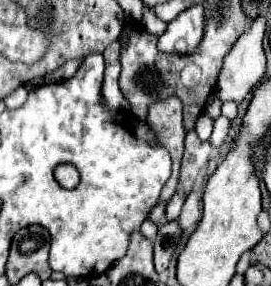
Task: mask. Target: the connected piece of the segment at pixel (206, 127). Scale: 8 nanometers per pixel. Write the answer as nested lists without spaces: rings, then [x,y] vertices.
[[[202,112],[202,116],[198,118],[198,124],[194,126],[194,130],[198,132],[198,136],[200,136],[202,140],[208,140],[210,134],[212,134],[212,126],[214,126],[214,120],[212,120],[206,112]]]

